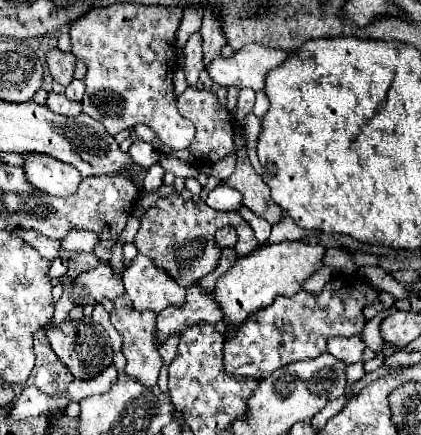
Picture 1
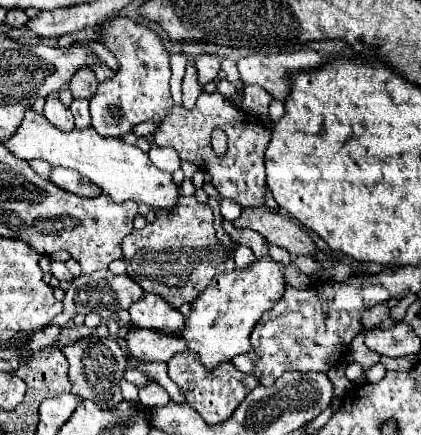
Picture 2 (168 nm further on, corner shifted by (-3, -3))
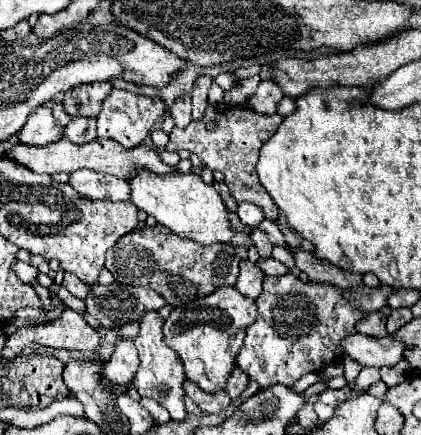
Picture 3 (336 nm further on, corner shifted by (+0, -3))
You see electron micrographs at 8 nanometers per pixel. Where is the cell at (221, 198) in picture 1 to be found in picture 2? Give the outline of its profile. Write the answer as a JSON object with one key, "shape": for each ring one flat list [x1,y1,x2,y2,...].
{"shape":[[221,200,221,216,225,220,237,220,241,214,241,206,237,202,231,202,231,200]]}

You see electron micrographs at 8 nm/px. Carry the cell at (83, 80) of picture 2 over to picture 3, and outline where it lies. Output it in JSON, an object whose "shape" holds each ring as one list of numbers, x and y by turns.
{"shape":[[94,82,88,86,76,86,76,90,68,90,68,94,64,94,62,104,70,116,96,118,100,114,102,102,108,98,110,92,112,92,110,82]]}

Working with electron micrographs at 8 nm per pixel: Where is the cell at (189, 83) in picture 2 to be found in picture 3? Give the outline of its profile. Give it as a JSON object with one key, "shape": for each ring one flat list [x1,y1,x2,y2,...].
{"shape":[[186,96,186,98,180,98,180,100,176,100,176,102,172,104,170,112,172,112,174,124,176,124,178,128,184,128,184,126,188,126,188,124,192,122,190,108,192,108,192,104,190,104,190,96]]}

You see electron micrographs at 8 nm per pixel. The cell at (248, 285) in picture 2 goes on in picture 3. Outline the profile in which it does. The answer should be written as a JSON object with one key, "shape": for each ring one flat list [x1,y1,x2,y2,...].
{"shape":[[220,288,214,294,210,294,208,298,200,298,196,302,176,306,172,310,172,314,168,316,168,320,164,322,164,326,162,326,164,344,168,348,172,348,178,354,178,358,182,360,186,380,194,382,200,390,204,390,208,394,214,394,214,392,218,392,226,386,226,382,228,382,228,378,230,378,230,374,236,366,236,356,238,356,238,350,244,342,246,328,254,320,256,320,256,302,254,300,244,298,236,288]]}

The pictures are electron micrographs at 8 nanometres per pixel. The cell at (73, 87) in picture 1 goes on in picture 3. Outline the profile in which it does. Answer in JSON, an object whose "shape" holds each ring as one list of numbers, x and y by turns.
{"shape":[[72,118,64,134,74,144,92,142,96,138,96,120,94,118]]}

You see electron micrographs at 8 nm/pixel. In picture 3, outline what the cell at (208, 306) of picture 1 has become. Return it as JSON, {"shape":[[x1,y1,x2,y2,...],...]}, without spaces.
{"shape":[[120,340,116,350,108,360,104,360,100,374,110,380,110,384,128,384,132,382,138,370,138,354,132,340]]}

